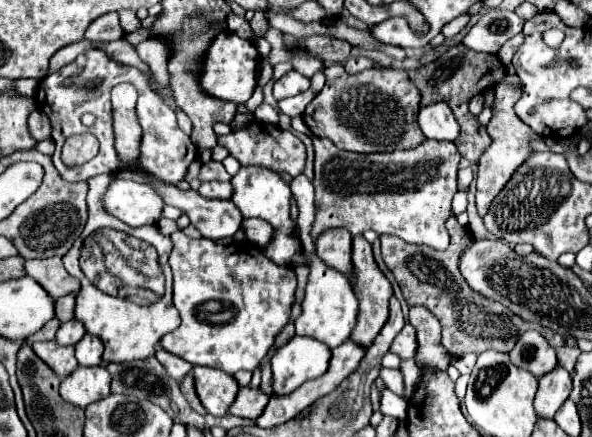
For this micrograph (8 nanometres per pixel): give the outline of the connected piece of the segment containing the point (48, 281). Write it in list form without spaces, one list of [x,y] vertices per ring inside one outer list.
[[[45,258],[45,260],[27,260],[25,270],[31,278],[35,278],[50,296],[60,298],[79,290],[79,280],[73,278],[61,258]]]

